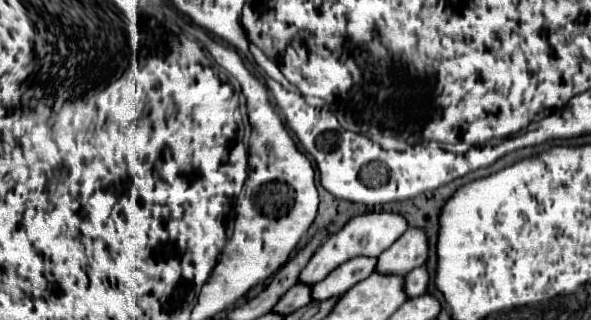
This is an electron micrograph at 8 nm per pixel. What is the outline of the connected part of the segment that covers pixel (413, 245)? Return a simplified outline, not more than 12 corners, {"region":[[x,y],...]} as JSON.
{"region":[[409,228],[379,258],[377,274],[405,276],[427,262],[427,236]]}

